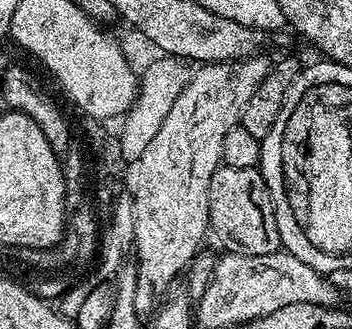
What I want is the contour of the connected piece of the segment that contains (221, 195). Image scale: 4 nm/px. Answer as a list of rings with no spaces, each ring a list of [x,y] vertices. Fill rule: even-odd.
[[[218,167],[210,178],[208,189],[210,231],[232,255],[274,255],[282,247],[280,229],[276,225],[274,198],[270,195],[258,167],[232,169]]]

